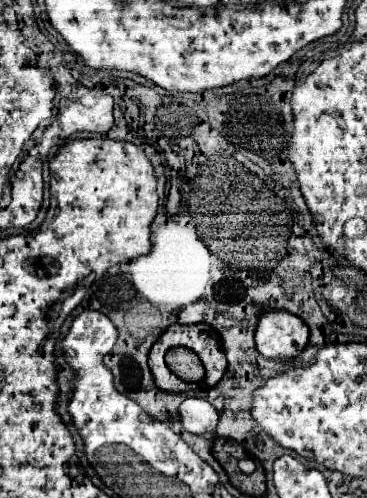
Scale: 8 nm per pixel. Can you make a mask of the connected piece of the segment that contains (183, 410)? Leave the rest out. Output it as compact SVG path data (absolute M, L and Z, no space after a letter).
M196 397L184 399L178 407L178 415L184 429L196 435L214 435L220 421L218 411L208 401Z

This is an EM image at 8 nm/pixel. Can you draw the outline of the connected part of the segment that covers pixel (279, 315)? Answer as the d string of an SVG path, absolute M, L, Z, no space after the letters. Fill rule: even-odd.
M266 311L258 317L256 349L264 357L294 357L308 343L308 327L288 311Z

